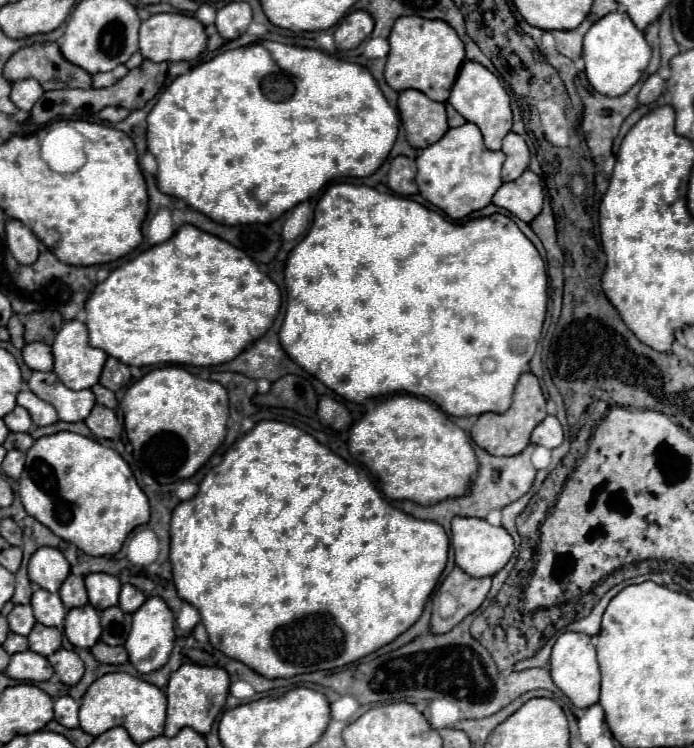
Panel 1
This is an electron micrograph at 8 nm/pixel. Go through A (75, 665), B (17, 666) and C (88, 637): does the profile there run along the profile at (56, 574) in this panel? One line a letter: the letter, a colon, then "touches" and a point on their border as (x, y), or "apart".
A: apart
B: apart
C: apart

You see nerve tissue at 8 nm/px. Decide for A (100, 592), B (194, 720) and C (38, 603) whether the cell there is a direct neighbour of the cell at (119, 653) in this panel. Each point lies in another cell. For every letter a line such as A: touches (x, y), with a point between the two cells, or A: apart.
A: apart
B: apart
C: apart

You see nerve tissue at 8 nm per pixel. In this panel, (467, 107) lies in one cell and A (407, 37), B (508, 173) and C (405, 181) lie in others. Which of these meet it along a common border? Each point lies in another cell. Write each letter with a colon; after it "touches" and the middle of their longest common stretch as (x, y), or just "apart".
A: touches (455, 79)
B: touches (503, 138)
C: apart

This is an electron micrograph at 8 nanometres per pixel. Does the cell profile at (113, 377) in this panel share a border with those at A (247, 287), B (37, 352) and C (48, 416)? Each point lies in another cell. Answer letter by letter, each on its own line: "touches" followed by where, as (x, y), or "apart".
A: touches (120, 360)
B: apart
C: apart

